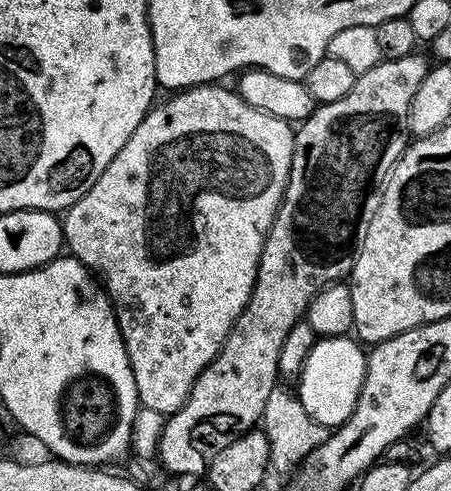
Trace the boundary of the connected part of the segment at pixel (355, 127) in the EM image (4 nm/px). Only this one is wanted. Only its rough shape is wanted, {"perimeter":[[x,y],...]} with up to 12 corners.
{"perimeter":[[415,52],[297,127],[248,304],[163,424],[205,475],[261,423],[284,336],[349,275],[406,150]]}

